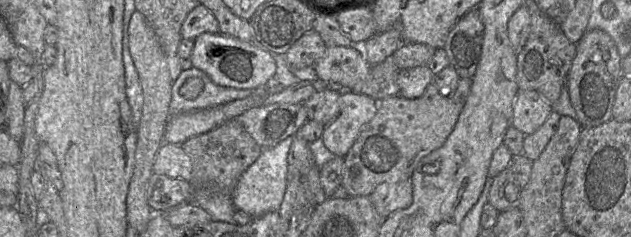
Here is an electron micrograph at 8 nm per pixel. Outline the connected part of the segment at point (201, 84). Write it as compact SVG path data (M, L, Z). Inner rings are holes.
M193 66L182 70L173 81L169 112L175 115L205 109L245 98L251 93L250 89L218 85L205 72Z

